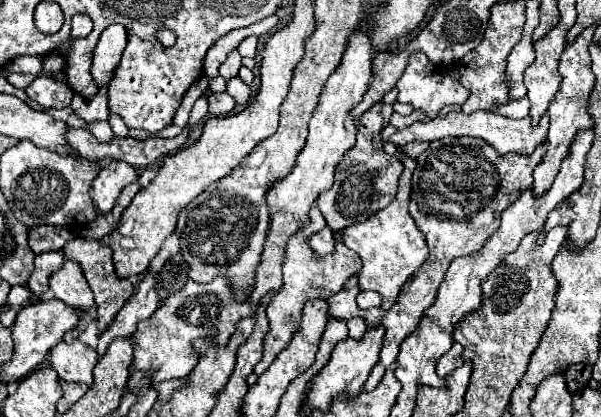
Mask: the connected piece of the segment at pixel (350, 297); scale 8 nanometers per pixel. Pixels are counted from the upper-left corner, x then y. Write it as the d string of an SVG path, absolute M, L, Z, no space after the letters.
M358 277L346 281L340 293L336 293L332 299L328 299L330 305L330 315L338 320L347 321L355 317L355 311L360 311L356 305L356 295L360 293L358 289Z

